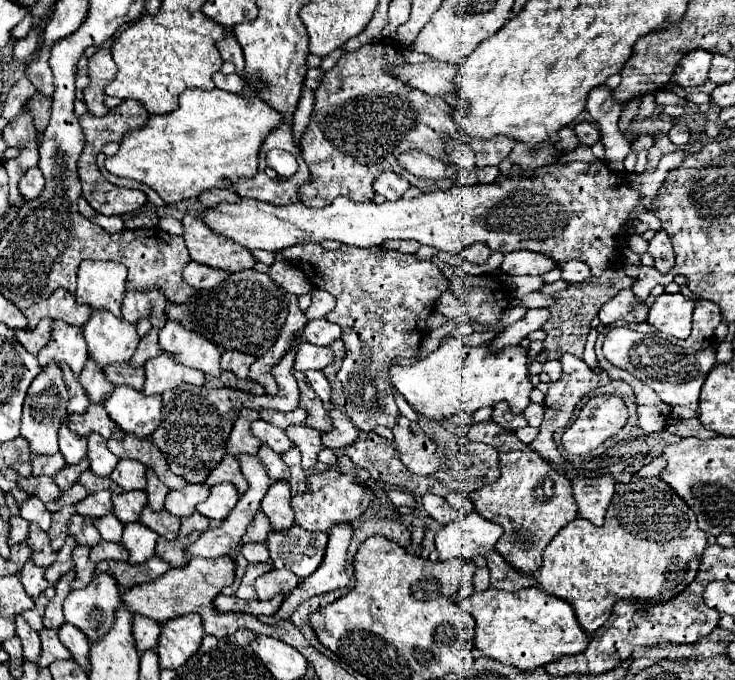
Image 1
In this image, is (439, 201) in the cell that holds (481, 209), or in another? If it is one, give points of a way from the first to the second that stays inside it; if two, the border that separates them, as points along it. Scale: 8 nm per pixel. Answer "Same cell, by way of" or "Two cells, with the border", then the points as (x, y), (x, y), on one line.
Same cell, by way of (477, 212)

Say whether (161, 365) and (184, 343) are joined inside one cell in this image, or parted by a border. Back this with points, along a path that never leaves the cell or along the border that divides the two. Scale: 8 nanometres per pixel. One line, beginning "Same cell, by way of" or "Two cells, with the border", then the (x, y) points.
Two cells, with the border (165, 353), (172, 353), (177, 358), (177, 361), (181, 362), (181, 365), (197, 368), (198, 370), (202, 370), (202, 372), (205, 372), (207, 375)

